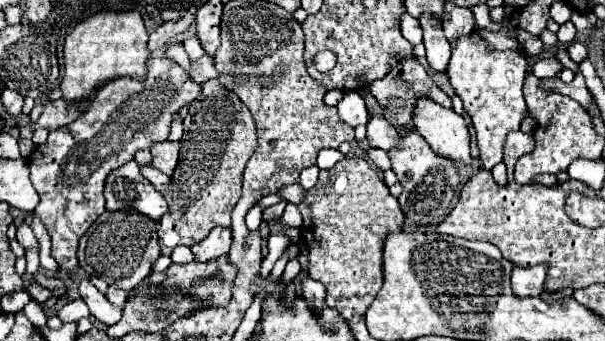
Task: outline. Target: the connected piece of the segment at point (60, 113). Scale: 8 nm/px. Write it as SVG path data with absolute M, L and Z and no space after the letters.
M49 100L43 106L43 112L37 120L37 128L45 128L45 130L57 130L61 126L67 126L71 122L77 120L77 116L87 108L87 104L83 104L83 108L67 108L67 104L63 104L63 100Z

